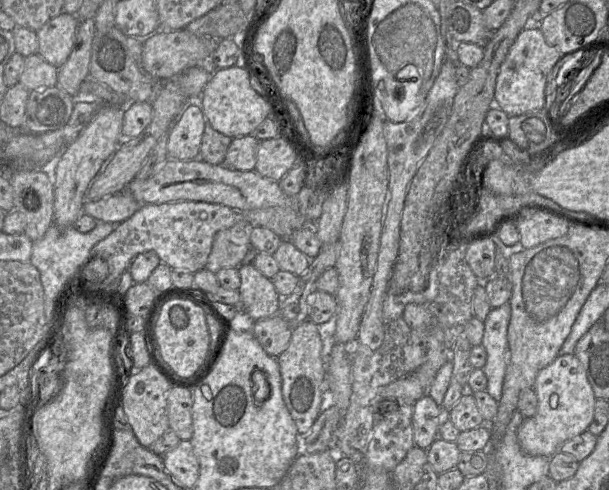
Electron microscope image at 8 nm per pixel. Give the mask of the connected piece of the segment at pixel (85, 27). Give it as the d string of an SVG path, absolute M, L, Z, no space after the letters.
M94 18L79 23L73 49L66 62L58 69L57 85L73 98L79 97L80 85L89 75L95 31Z

